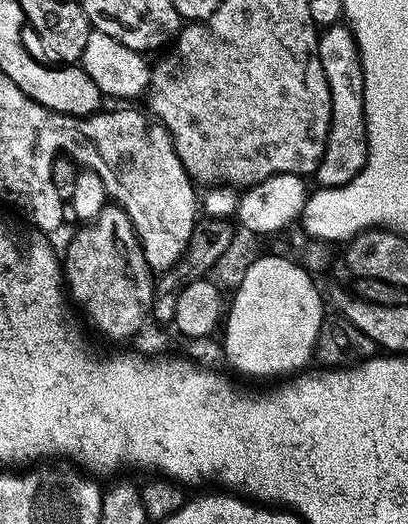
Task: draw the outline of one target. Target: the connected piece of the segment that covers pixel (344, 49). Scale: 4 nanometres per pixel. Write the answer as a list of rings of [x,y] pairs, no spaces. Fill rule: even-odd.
[[[343,23],[332,25],[318,38],[317,52],[331,88],[331,115],[333,118],[331,137],[327,140],[327,153],[323,156],[323,164],[319,167],[317,180],[320,181],[318,184],[322,188],[342,189],[343,186],[358,177],[367,166],[367,112],[363,106],[363,58],[359,56],[359,45],[355,42],[355,34]]]

